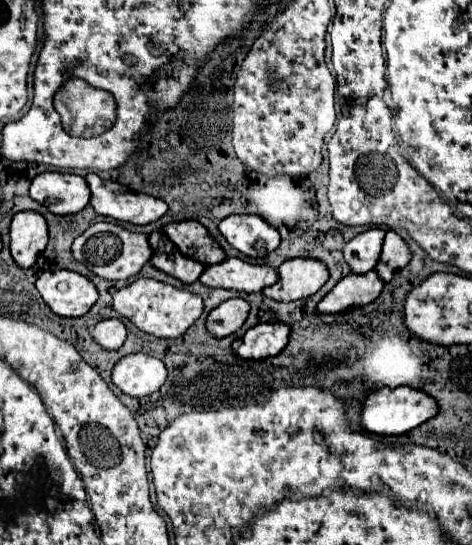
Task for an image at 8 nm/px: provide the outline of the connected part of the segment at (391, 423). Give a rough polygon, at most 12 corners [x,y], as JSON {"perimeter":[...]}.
{"perimeter":[[384,387],[362,403],[362,425],[402,435],[438,415],[412,387]]}

